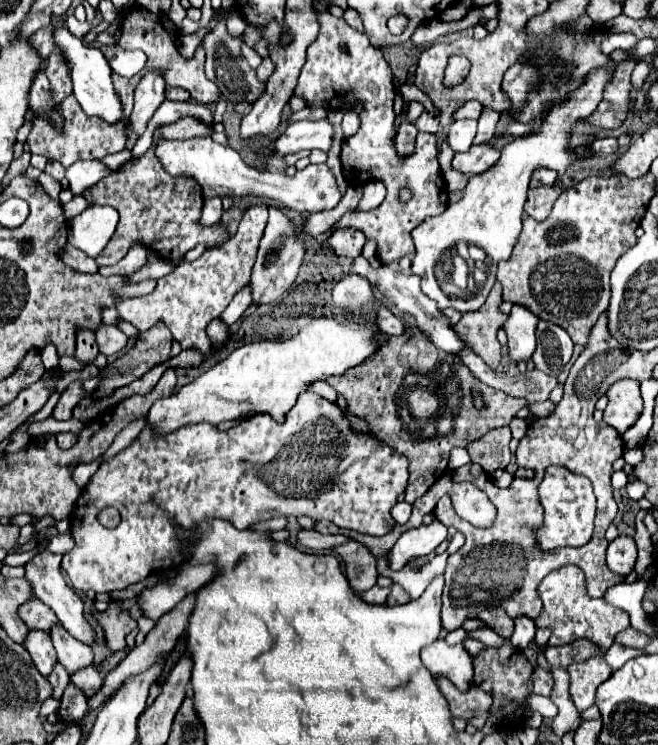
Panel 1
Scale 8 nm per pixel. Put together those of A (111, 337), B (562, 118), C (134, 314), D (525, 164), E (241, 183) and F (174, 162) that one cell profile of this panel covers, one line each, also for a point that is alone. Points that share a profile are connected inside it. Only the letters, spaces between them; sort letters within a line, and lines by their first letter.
A
B D
C
E F

